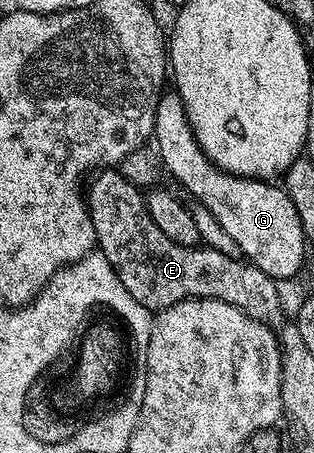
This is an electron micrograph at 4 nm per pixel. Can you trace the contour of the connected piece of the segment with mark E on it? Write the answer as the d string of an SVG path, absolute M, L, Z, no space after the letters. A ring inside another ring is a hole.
M104 167L94 174L91 186L86 186L85 200L87 210L91 216L91 222L95 228L95 240L98 252L103 254L113 267L113 271L125 283L125 291L129 291L138 303L152 311L168 309L173 303L189 301L193 297L205 299L221 299L233 307L237 307L245 315L249 315L254 321L262 321L264 325L278 326L283 313L279 310L279 289L274 277L265 275L257 266L252 265L245 259L230 257L216 249L206 247L181 247L168 239L157 228L157 223L149 219L149 211L145 204L144 194L125 175L115 167Z

